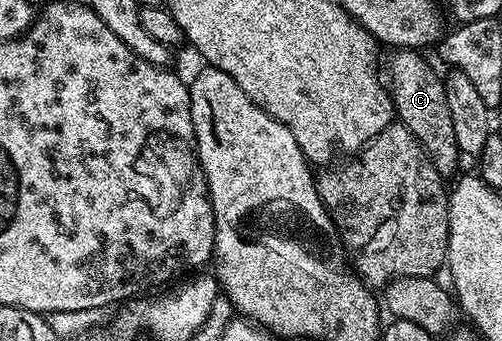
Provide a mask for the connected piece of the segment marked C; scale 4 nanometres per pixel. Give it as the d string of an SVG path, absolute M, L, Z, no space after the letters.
M395 49L392 54L391 62L385 65L385 77L389 82L391 101L395 104L395 117L417 139L435 170L445 179L454 178L460 172L461 154L457 147L457 134L453 131L453 118L449 115L449 102L445 99L444 78L441 73L439 77L438 71L423 58L422 52Z

